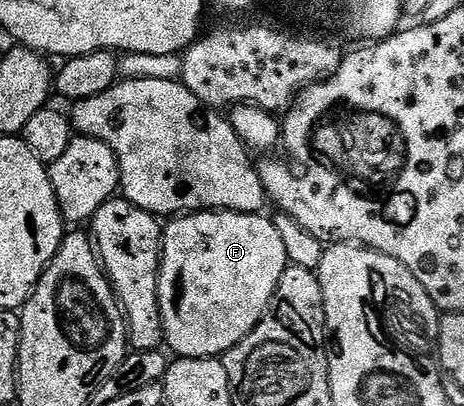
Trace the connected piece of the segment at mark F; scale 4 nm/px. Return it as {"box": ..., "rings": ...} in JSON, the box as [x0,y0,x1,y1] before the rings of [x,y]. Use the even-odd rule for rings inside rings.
{"box":[158,211,287,358],"rings":[[[211,211],[173,218],[164,229],[162,267],[158,271],[158,306],[165,348],[178,357],[221,358],[256,328],[287,268],[286,248],[269,216]]]}

